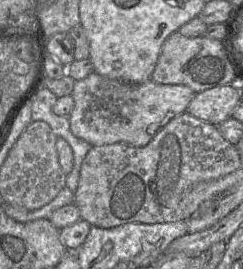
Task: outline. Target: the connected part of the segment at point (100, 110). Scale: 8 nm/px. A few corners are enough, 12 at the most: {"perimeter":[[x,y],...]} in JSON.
{"perimeter":[[92,71],[75,81],[74,136],[146,146],[187,111],[185,85]]}

